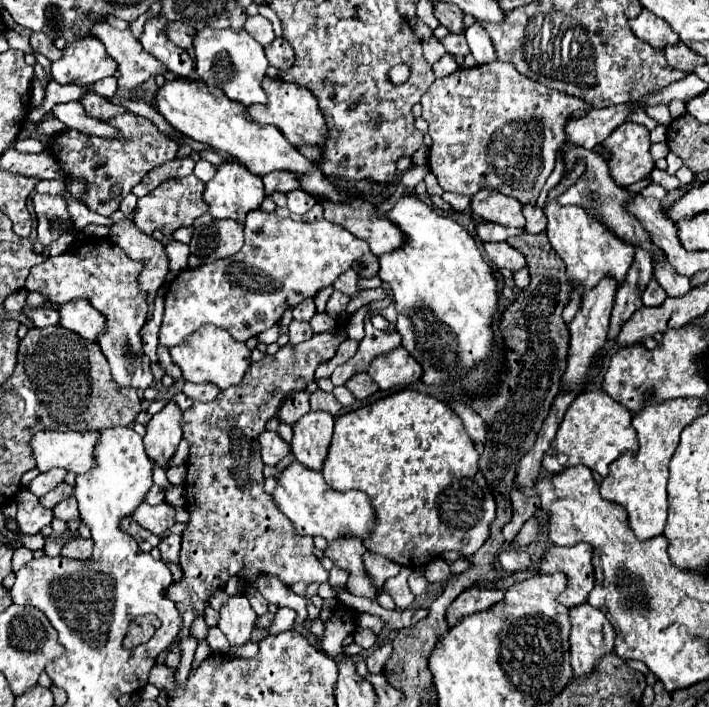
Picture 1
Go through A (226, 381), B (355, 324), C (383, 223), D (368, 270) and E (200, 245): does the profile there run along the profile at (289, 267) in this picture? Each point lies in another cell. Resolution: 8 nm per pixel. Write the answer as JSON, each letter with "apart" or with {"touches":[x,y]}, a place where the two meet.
{"A":{"touches":[214,326]},"B":"apart","C":{"touches":[349,231]},"D":{"touches":[359,258]},"E":{"touches":[224,257]}}

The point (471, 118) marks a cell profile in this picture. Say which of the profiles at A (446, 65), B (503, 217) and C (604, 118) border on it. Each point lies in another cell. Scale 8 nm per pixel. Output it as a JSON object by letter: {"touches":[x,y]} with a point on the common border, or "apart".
{"A":{"touches":[448,75]},"B":{"touches":[500,192]},"C":{"touches":[564,128]}}

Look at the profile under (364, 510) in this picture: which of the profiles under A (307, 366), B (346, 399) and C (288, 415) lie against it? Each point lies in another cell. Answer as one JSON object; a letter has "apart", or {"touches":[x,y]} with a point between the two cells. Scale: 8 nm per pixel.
{"A":{"touches":[290,519]},"B":"apart","C":"apart"}

